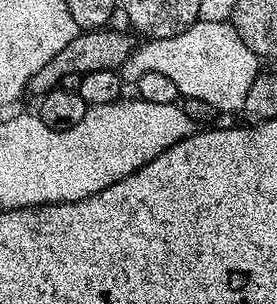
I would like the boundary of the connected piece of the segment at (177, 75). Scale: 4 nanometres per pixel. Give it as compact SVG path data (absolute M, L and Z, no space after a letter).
M196 20L193 26L189 26L189 30L185 30L181 34L177 34L173 38L161 38L160 40L147 40L140 43L131 56L124 62L121 69L121 76L124 81L139 80L142 76L164 76L165 79L171 80L173 87L179 91L180 97L188 96L189 98L201 98L205 102L209 102L209 106L213 106L216 113L219 114L235 114L238 113L245 106L245 94L249 94L249 86L253 86L253 82L261 74L260 57L253 54L253 50L249 50L249 46L245 46L245 42L241 42L241 34L237 34L237 30L229 22L205 22L204 20Z

